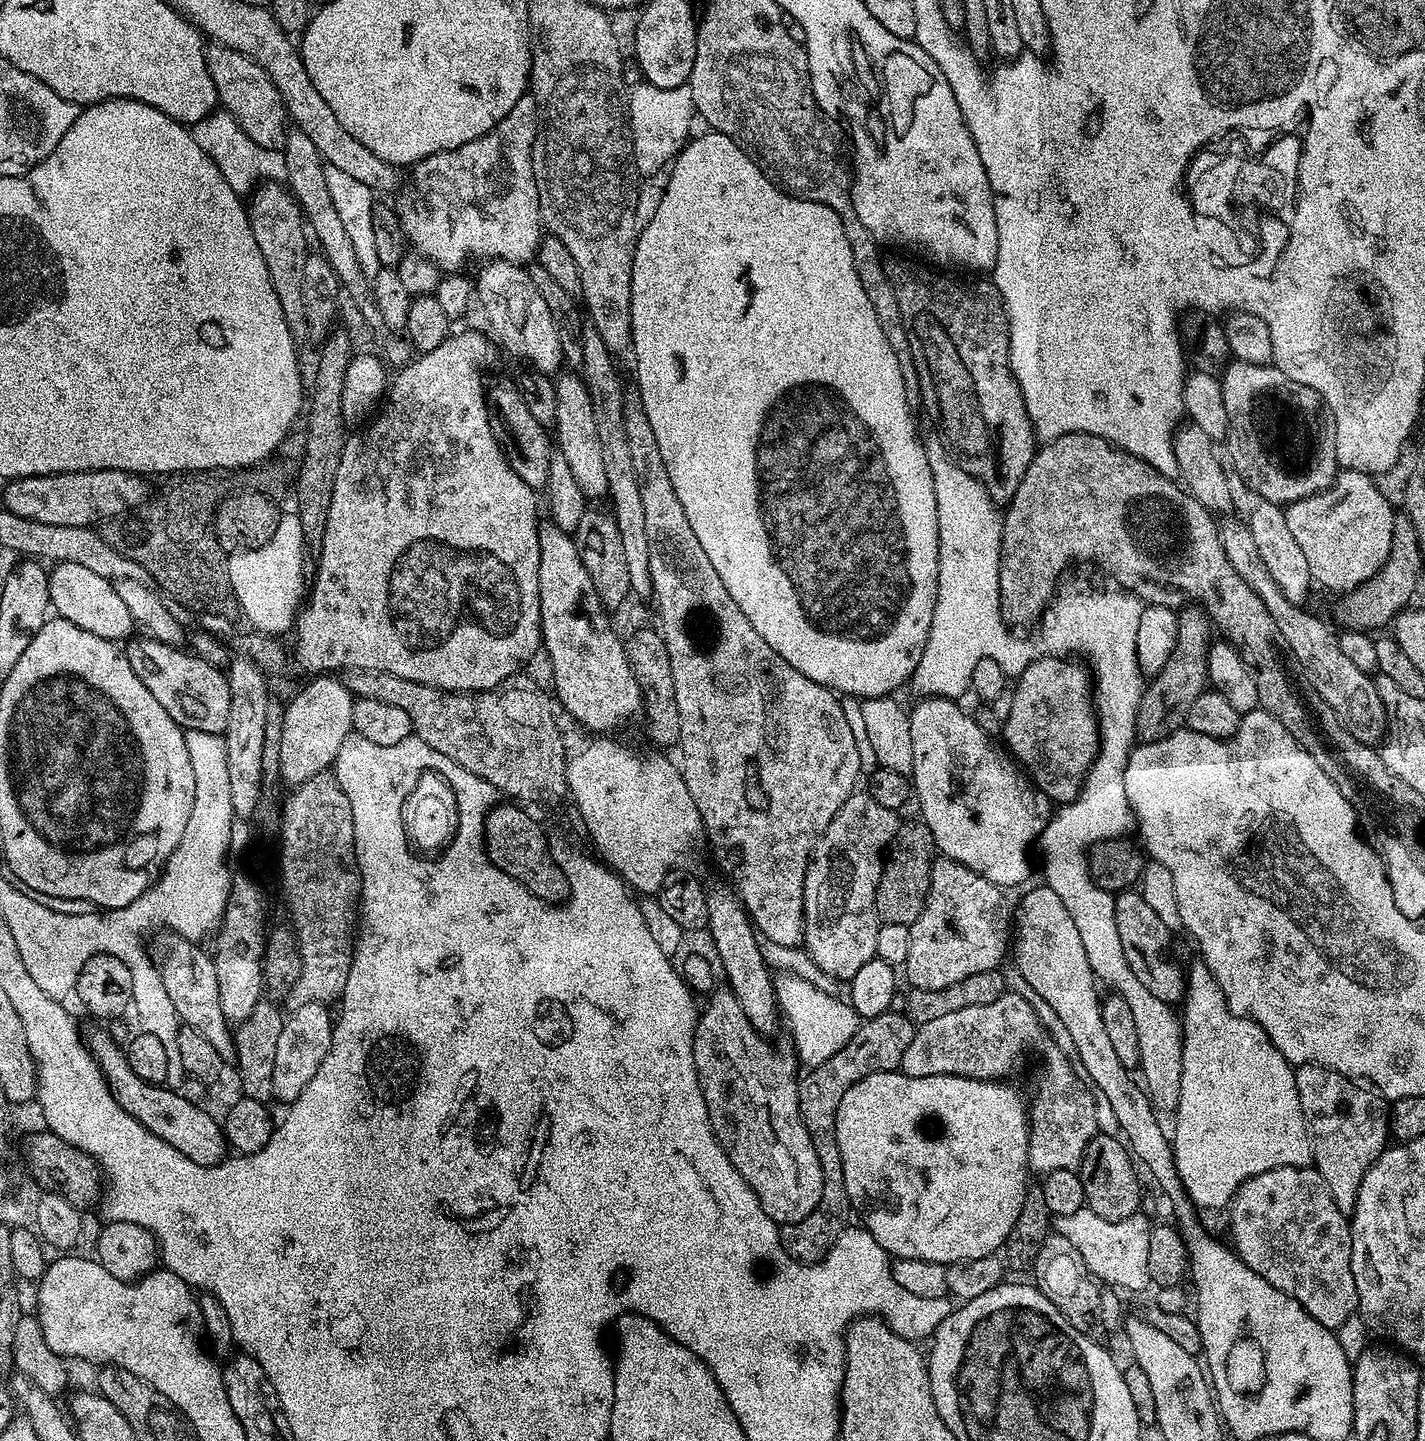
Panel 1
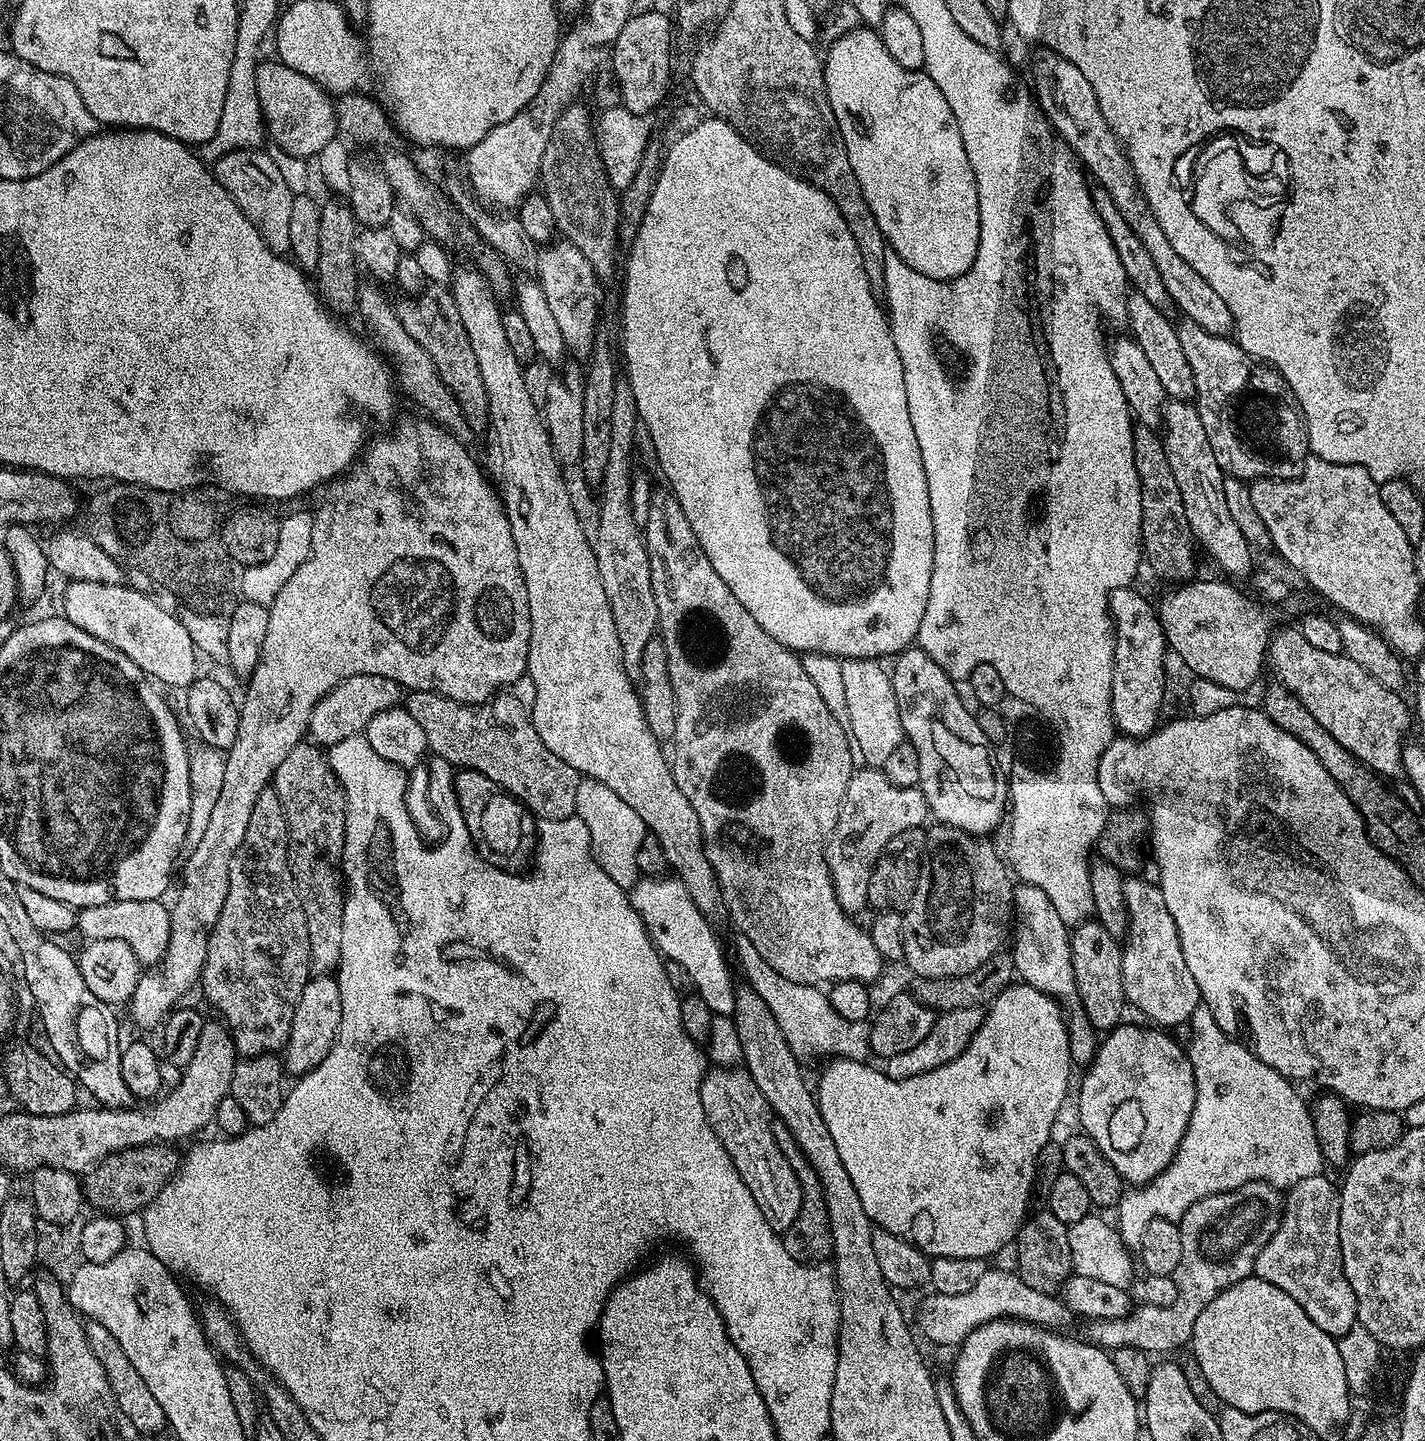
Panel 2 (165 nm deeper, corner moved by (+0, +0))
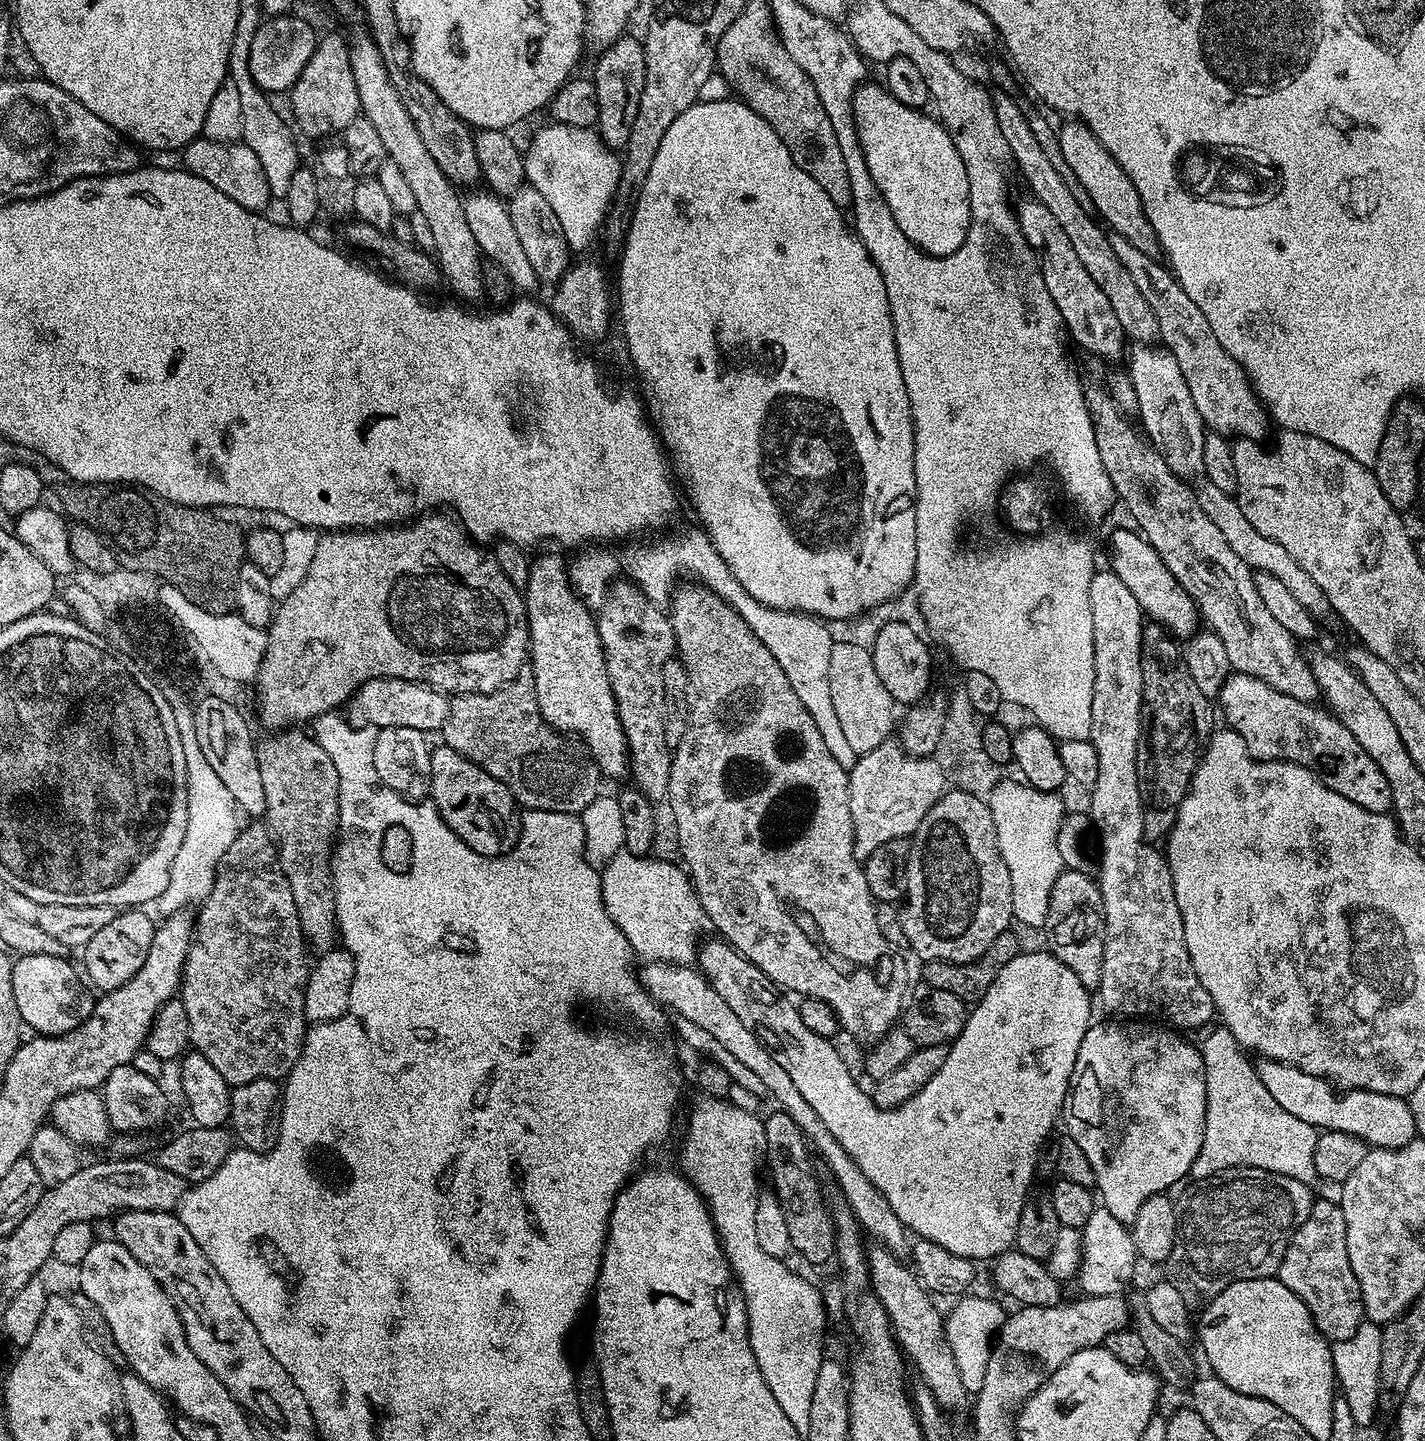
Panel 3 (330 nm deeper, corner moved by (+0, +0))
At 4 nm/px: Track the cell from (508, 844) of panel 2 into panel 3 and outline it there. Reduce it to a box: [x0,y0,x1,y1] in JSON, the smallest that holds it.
[428,743,520,858]

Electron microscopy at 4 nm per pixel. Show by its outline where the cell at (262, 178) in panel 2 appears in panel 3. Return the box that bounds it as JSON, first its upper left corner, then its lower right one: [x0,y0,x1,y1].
[182,138,272,213]

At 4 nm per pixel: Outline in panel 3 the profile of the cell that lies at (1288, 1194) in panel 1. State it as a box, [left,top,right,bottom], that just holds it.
[1278,1199,1366,1342]

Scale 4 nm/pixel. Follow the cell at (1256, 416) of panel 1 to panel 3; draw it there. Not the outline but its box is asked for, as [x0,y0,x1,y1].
[1108,234,1270,441]

